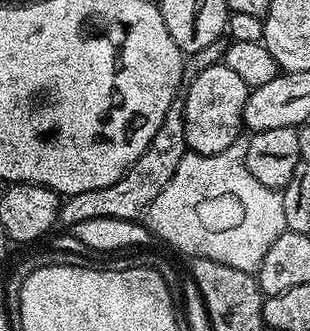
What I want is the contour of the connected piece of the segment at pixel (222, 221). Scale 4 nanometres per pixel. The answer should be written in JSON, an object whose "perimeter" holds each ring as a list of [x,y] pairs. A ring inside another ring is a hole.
{"perimeter":[[[241,136],[237,142],[230,144],[230,148],[226,148],[226,152],[218,152],[214,156],[202,156],[190,152],[186,156],[182,156],[178,169],[174,171],[174,180],[170,180],[170,184],[166,184],[166,188],[162,188],[162,192],[158,192],[158,196],[154,196],[154,200],[147,208],[146,225],[151,233],[157,239],[160,237],[166,245],[173,246],[174,249],[181,250],[182,253],[188,254],[187,256],[192,258],[209,258],[218,264],[226,264],[230,268],[255,272],[262,264],[262,256],[266,256],[268,243],[273,242],[277,234],[284,233],[286,227],[284,225],[284,213],[282,212],[282,193],[279,189],[266,187],[250,174],[247,167],[247,146],[248,138]]]}

